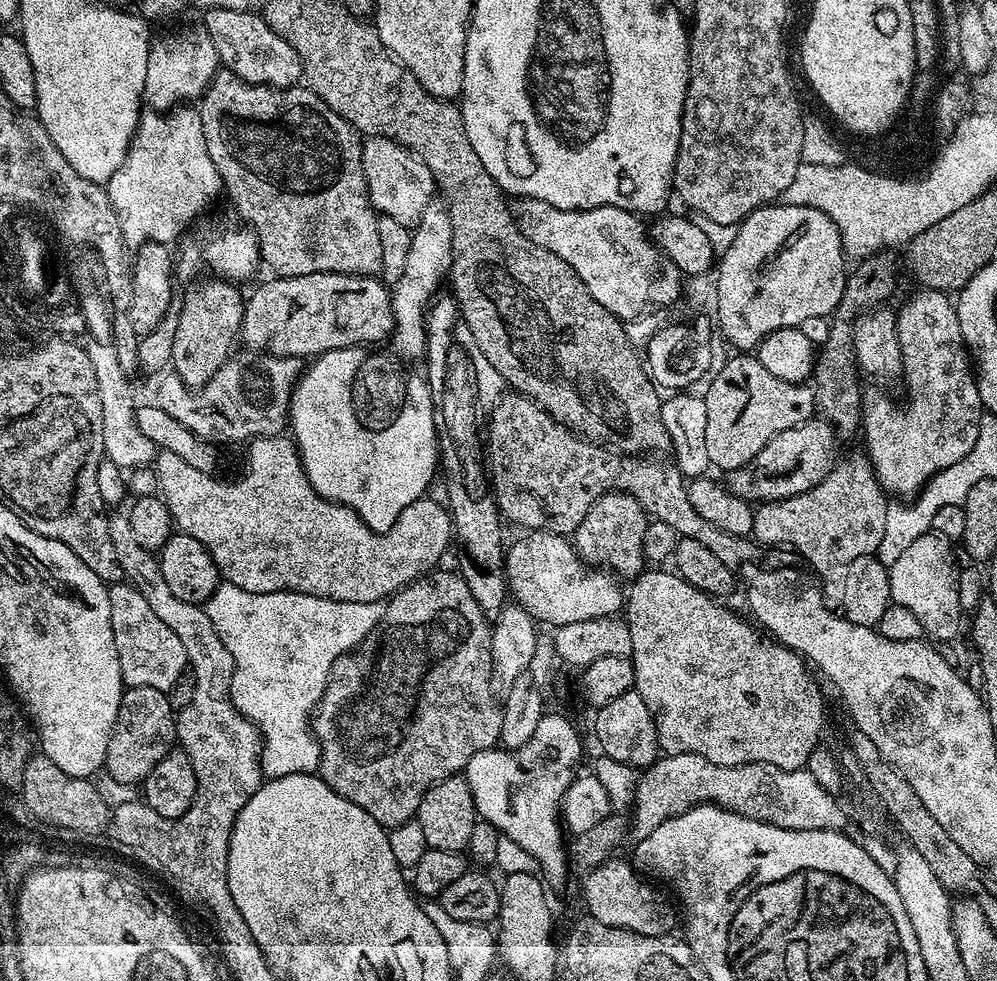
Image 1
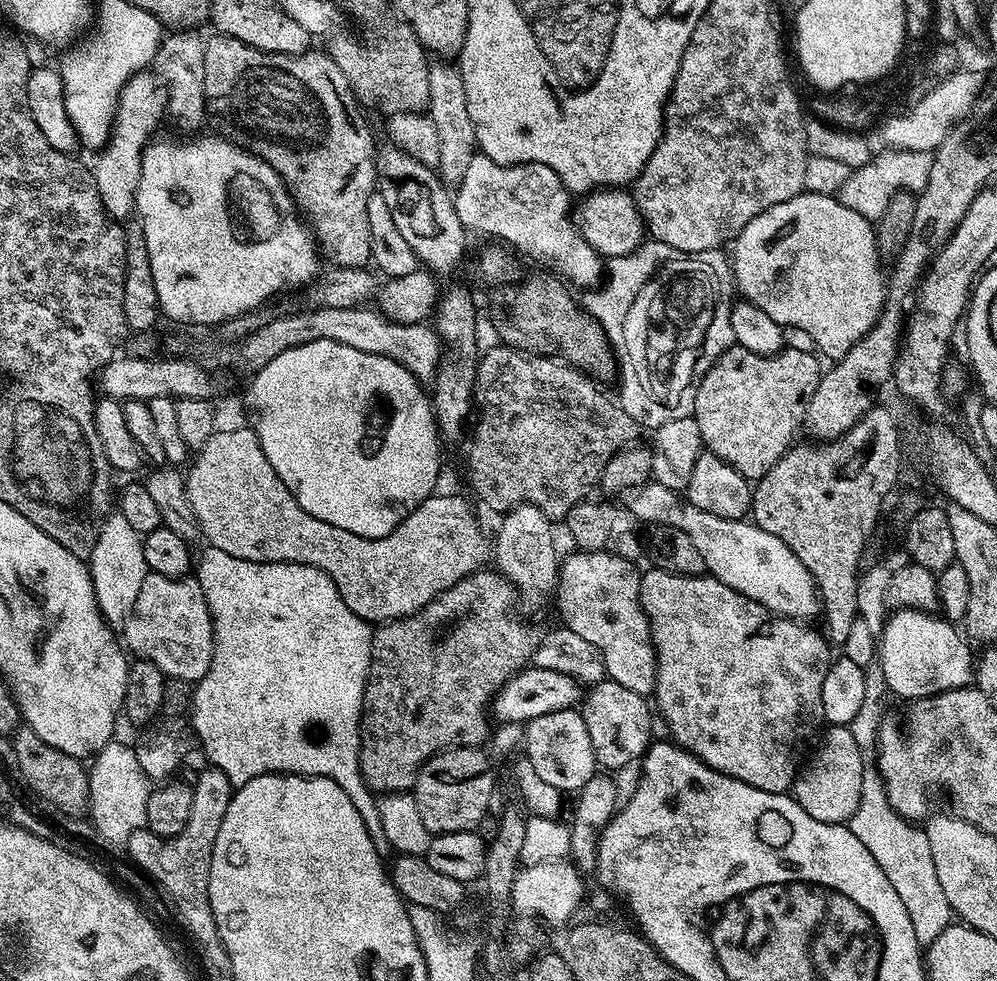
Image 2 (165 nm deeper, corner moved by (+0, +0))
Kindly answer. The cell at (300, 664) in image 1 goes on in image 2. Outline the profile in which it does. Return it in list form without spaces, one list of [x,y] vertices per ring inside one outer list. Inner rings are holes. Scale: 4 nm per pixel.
[[[211,546],[205,547],[205,552],[198,556],[198,563],[194,568],[194,578],[200,583],[208,608],[212,611],[212,629],[214,630],[214,638],[216,645],[212,651],[212,665],[210,670],[204,675],[204,679],[199,684],[204,688],[232,688],[232,696],[236,696],[236,700],[240,700],[240,704],[260,704],[260,708],[268,708],[268,704],[284,704],[284,700],[288,700],[288,724],[292,724],[292,748],[288,748],[288,752],[296,752],[296,760],[292,760],[292,774],[297,776],[325,776],[334,782],[338,782],[338,786],[342,786],[342,790],[346,790],[346,794],[350,794],[350,798],[354,802],[354,806],[358,806],[358,814],[362,814],[362,822],[366,822],[366,830],[370,834],[370,838],[374,842],[377,852],[381,854],[391,853],[393,847],[391,842],[386,838],[386,829],[382,827],[382,814],[377,797],[371,788],[364,782],[364,775],[360,772],[360,713],[364,711],[364,689],[368,683],[368,674],[372,666],[372,638],[374,628],[369,621],[362,619],[358,614],[354,614],[354,610],[350,610],[350,606],[346,606],[346,602],[342,598],[342,594],[338,594],[338,590],[334,586],[334,582],[325,572],[318,570],[314,566],[306,566],[305,564],[262,564],[258,562],[250,562],[249,560],[233,560],[230,554],[226,554],[226,550],[218,550]]]

